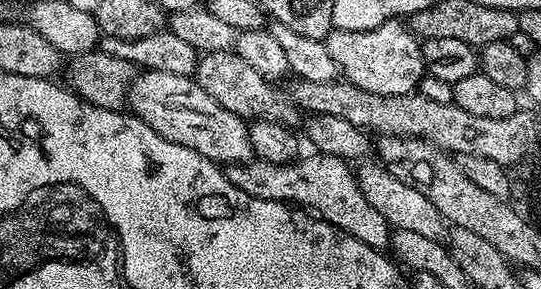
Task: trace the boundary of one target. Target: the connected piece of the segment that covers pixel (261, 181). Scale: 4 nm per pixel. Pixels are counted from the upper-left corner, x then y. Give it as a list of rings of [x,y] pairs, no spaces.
[[[302,155],[292,164],[276,164],[254,158],[244,164],[226,164],[223,171],[235,187],[255,198],[300,206],[339,230],[359,238],[359,242],[367,246],[378,250],[388,249],[391,227],[383,215],[367,202],[350,161],[341,160],[338,156],[312,155]]]

